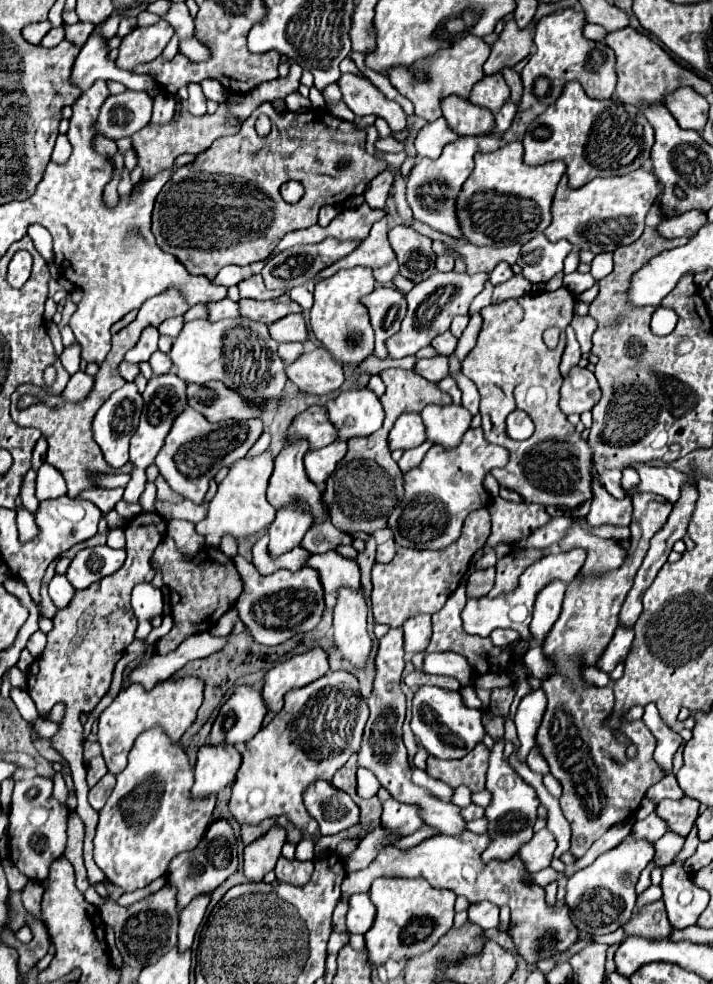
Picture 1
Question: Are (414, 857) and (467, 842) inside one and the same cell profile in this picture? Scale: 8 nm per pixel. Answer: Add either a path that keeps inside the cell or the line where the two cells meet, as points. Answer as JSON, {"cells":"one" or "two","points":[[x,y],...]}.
{"cells":"one","points":[[443,860]]}

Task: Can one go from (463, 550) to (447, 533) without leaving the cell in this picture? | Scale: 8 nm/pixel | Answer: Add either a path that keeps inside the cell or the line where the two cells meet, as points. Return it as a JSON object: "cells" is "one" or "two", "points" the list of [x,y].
{"cells":"two","points":[[411,548],[437,551],[454,545],[462,534],[464,521],[466,521],[470,513],[474,513],[475,510],[479,509]]}

